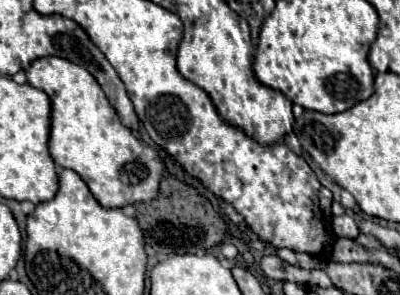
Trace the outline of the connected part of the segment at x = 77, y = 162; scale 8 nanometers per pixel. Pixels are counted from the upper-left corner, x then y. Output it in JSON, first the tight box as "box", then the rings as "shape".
{"box":[27,57,165,209],"shape":[[[43,57],[35,59],[27,69],[27,83],[49,95],[49,153],[53,161],[65,169],[77,171],[101,207],[121,209],[129,203],[151,201],[157,197],[165,169],[163,161],[153,147],[145,145],[121,125],[119,115],[109,105],[105,93],[89,71],[61,57]]]}

